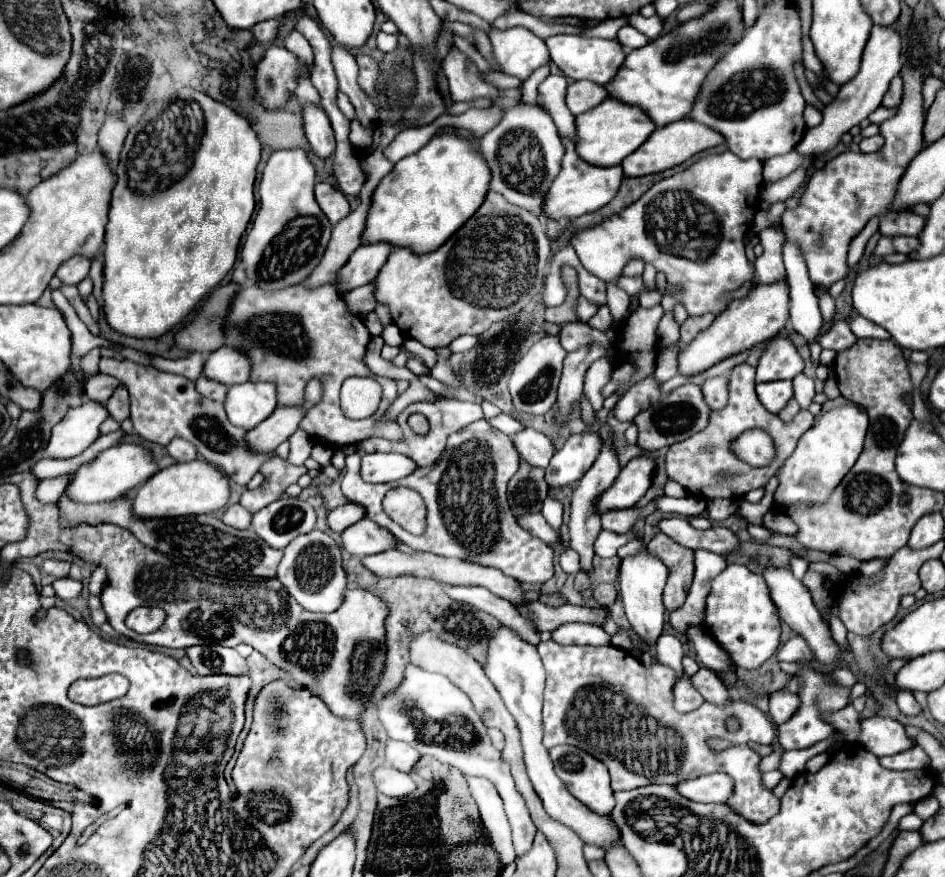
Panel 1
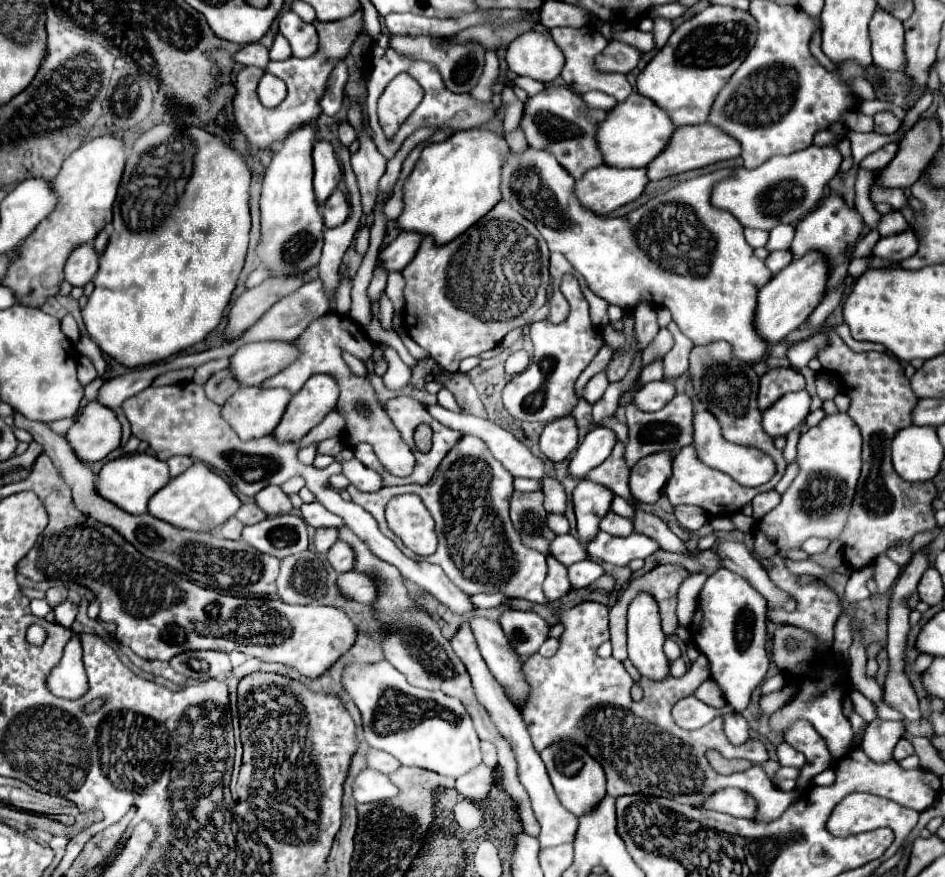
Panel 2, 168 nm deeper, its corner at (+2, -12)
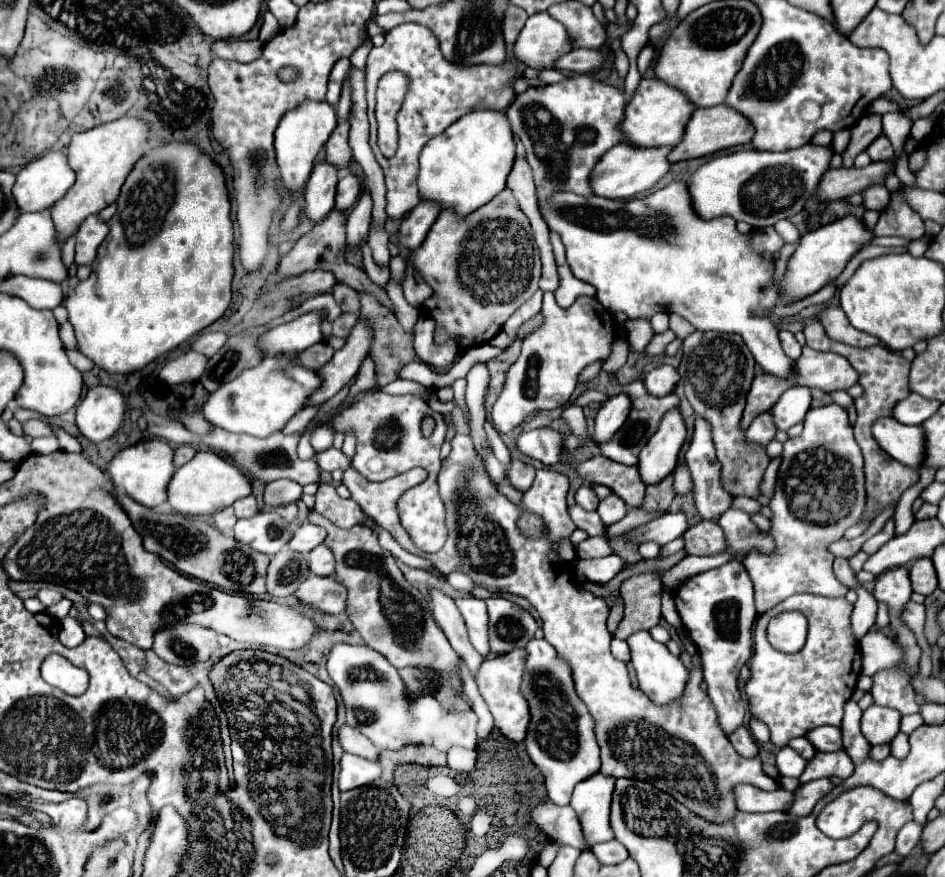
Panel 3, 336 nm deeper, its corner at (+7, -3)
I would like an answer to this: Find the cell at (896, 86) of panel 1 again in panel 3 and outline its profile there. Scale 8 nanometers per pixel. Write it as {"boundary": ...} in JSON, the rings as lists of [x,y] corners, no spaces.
{"boundary":[[[881,115],[863,117],[851,129],[851,141],[843,151],[843,167],[853,167],[853,159],[881,135]]]}

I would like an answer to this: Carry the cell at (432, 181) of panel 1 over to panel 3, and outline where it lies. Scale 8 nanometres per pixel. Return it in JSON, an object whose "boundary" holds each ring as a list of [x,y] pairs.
{"boundary":[[[493,109],[471,111],[423,147],[419,157],[419,195],[421,199],[439,201],[445,209],[455,207],[457,213],[469,215],[505,189],[513,161],[515,139],[507,115]]]}

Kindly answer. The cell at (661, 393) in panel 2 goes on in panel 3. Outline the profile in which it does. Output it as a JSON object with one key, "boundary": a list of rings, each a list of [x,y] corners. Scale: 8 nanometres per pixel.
{"boundary":[[[659,365],[659,367],[651,369],[643,381],[645,381],[647,391],[653,397],[663,397],[663,395],[673,393],[673,389],[679,381],[679,373],[671,365]]]}

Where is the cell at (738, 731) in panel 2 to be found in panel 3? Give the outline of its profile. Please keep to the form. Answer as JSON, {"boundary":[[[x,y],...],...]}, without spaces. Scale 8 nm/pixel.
{"boundary":[[[739,727],[731,737],[729,737],[731,745],[737,749],[739,755],[743,757],[757,757],[759,755],[759,747],[755,743],[755,739],[751,737],[751,733],[745,727]]]}

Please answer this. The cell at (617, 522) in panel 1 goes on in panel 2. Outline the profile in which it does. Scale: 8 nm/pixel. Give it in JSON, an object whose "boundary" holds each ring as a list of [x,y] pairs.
{"boundary":[[[610,512],[610,516],[606,516],[600,522],[600,530],[610,534],[610,536],[622,536],[624,538],[624,536],[630,536],[634,532],[634,526],[632,526],[632,520]]]}

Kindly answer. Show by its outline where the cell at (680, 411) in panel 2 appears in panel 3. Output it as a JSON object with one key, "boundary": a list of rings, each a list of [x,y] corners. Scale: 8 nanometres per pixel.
{"boundary":[[[633,381],[629,385],[623,385],[623,393],[627,393],[633,401],[633,409],[625,421],[625,425],[617,431],[617,435],[613,435],[613,439],[609,439],[609,443],[601,443],[601,453],[617,463],[623,463],[623,465],[637,465],[637,459],[639,459],[639,451],[643,449],[643,443],[649,441],[649,437],[657,431],[657,425],[661,421],[661,417],[669,411],[669,409],[677,409],[679,407],[679,397],[675,393],[669,393],[665,397],[651,397],[645,387],[641,385],[641,381]]]}

